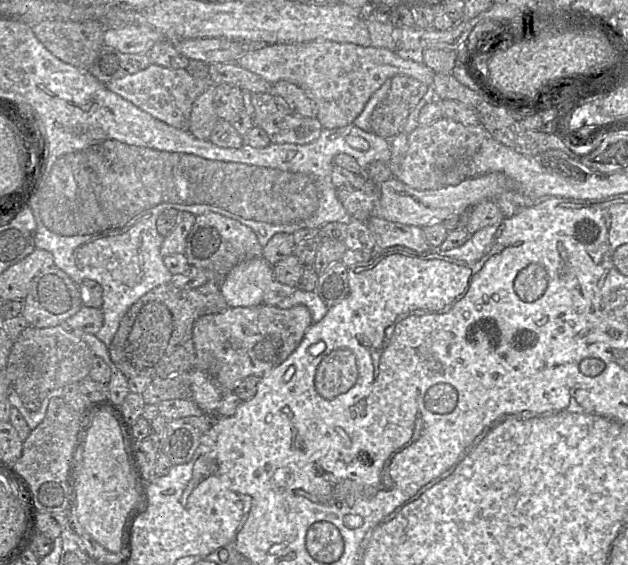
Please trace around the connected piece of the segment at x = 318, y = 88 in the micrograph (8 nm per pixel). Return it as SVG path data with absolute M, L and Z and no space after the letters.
M327 40L266 45L247 52L237 60L237 64L270 84L286 81L306 91L317 105L317 119L327 129L352 124L387 79L406 75L431 85L435 76L435 72L423 62L403 59L390 49Z

